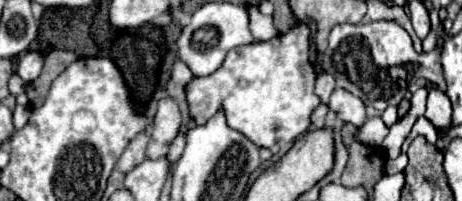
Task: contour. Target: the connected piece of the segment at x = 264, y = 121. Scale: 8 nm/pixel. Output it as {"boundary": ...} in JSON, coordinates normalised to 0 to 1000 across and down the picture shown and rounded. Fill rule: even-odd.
{"boundary":[[[643,109],[578,209],[548,209],[496,249],[461,368],[418,388],[400,428],[413,587],[422,617],[444,617],[483,537],[491,627],[535,677],[561,736],[587,736],[604,697],[639,697],[669,637],[669,577],[695,507],[677,448],[686,358],[669,299],[669,239],[669,129]]]}

